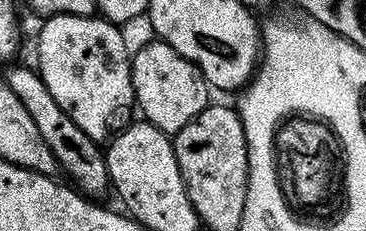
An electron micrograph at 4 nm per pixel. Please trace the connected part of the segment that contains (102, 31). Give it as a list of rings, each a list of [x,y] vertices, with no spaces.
[[[49,16],[42,21],[43,29],[39,32],[39,65],[37,71],[39,76],[45,82],[45,86],[49,86],[49,94],[53,94],[53,98],[57,98],[57,103],[60,104],[61,110],[65,110],[65,114],[69,116],[89,136],[96,142],[103,142],[108,139],[109,131],[107,127],[111,124],[111,119],[114,118],[115,112],[119,112],[122,108],[132,107],[135,99],[135,91],[133,90],[133,82],[131,81],[131,57],[132,53],[127,52],[127,40],[122,36],[120,25],[111,23],[110,20],[94,16]]]

